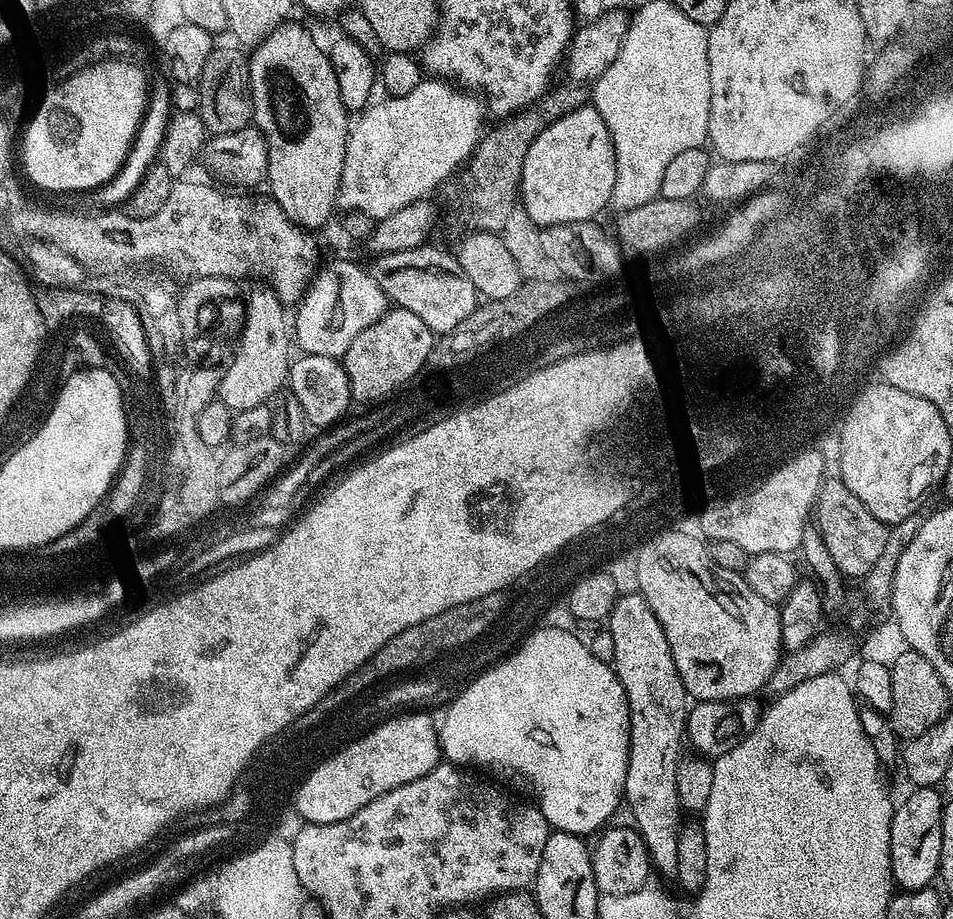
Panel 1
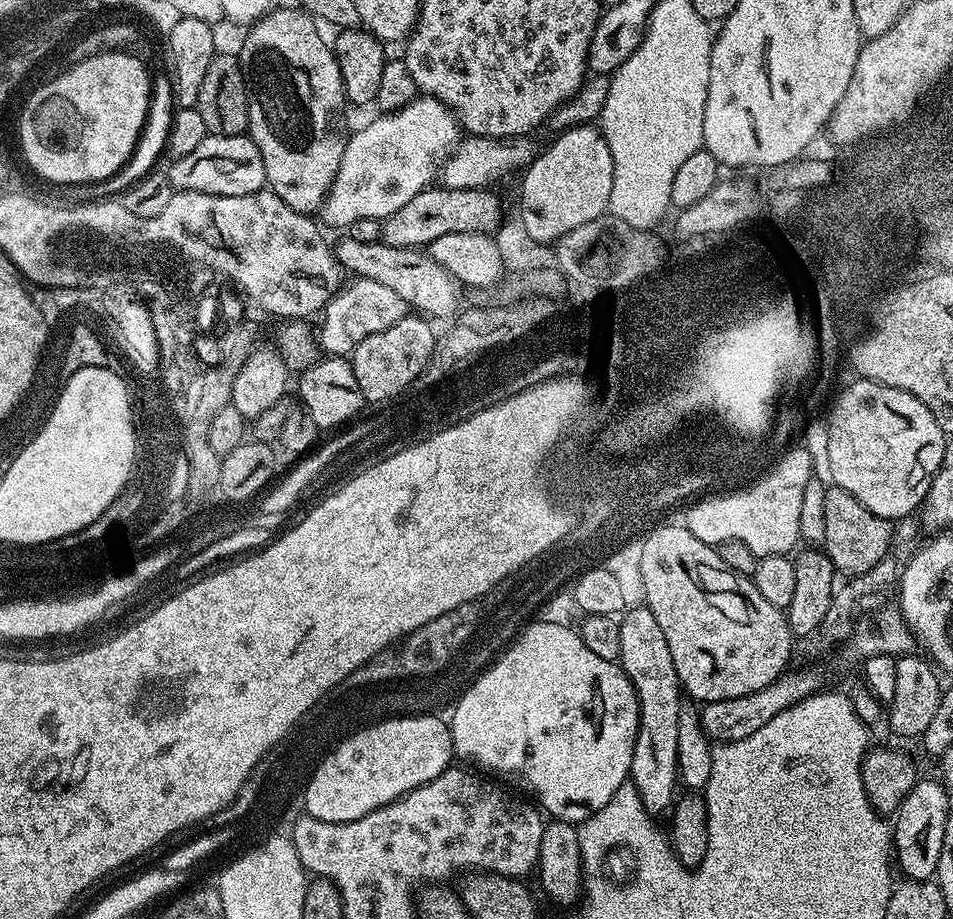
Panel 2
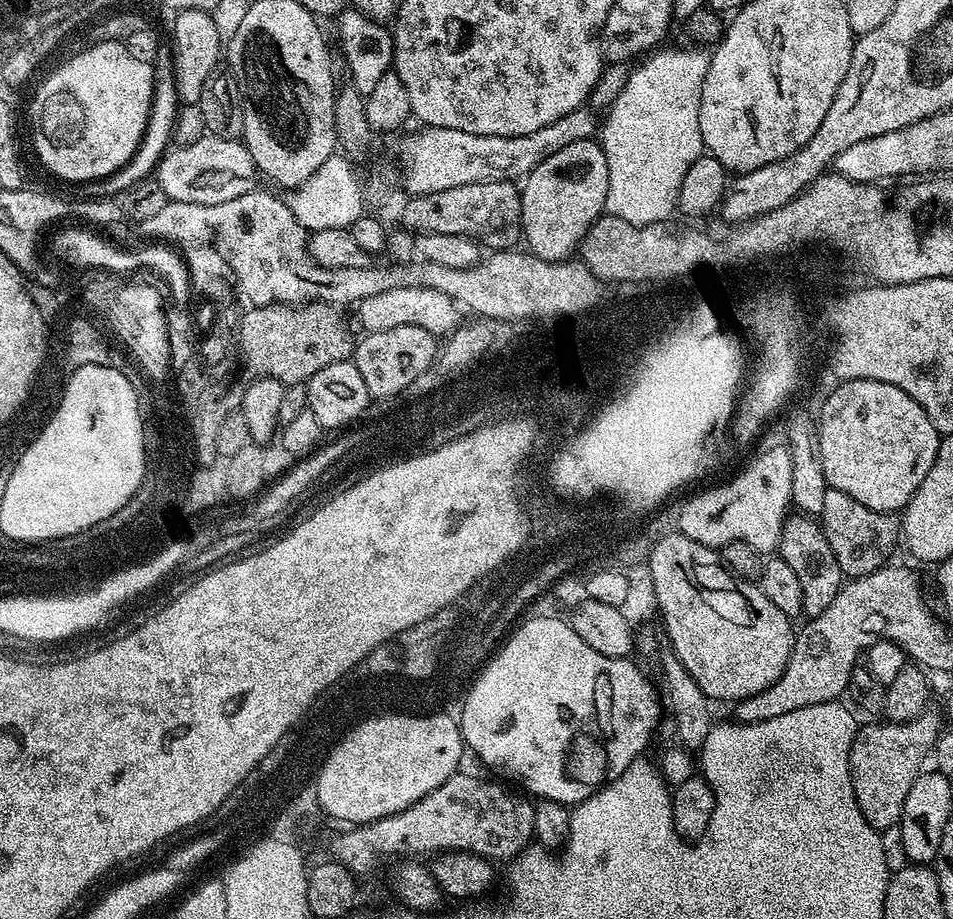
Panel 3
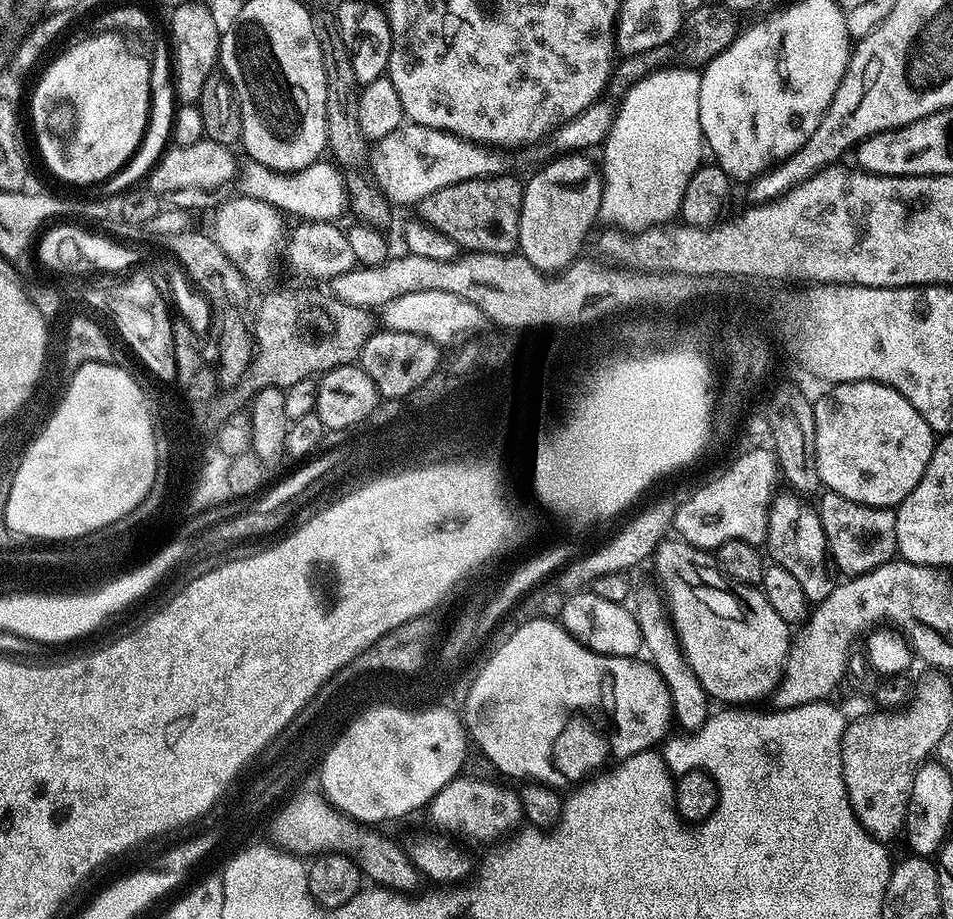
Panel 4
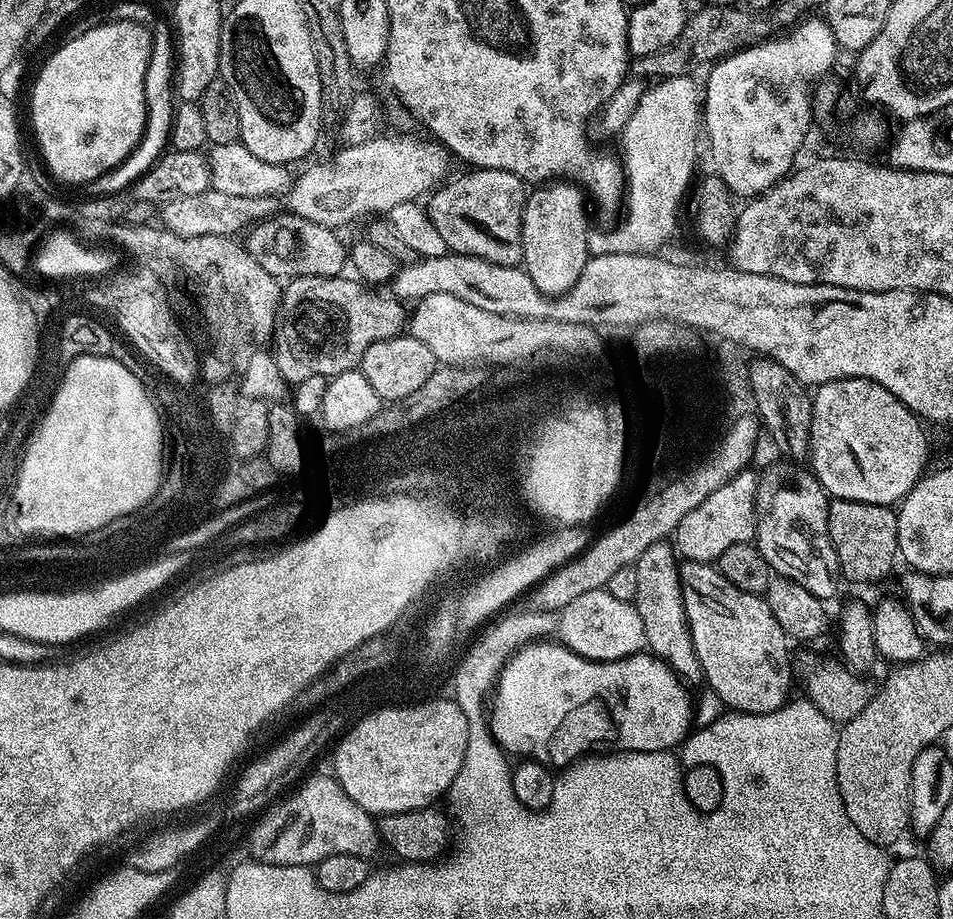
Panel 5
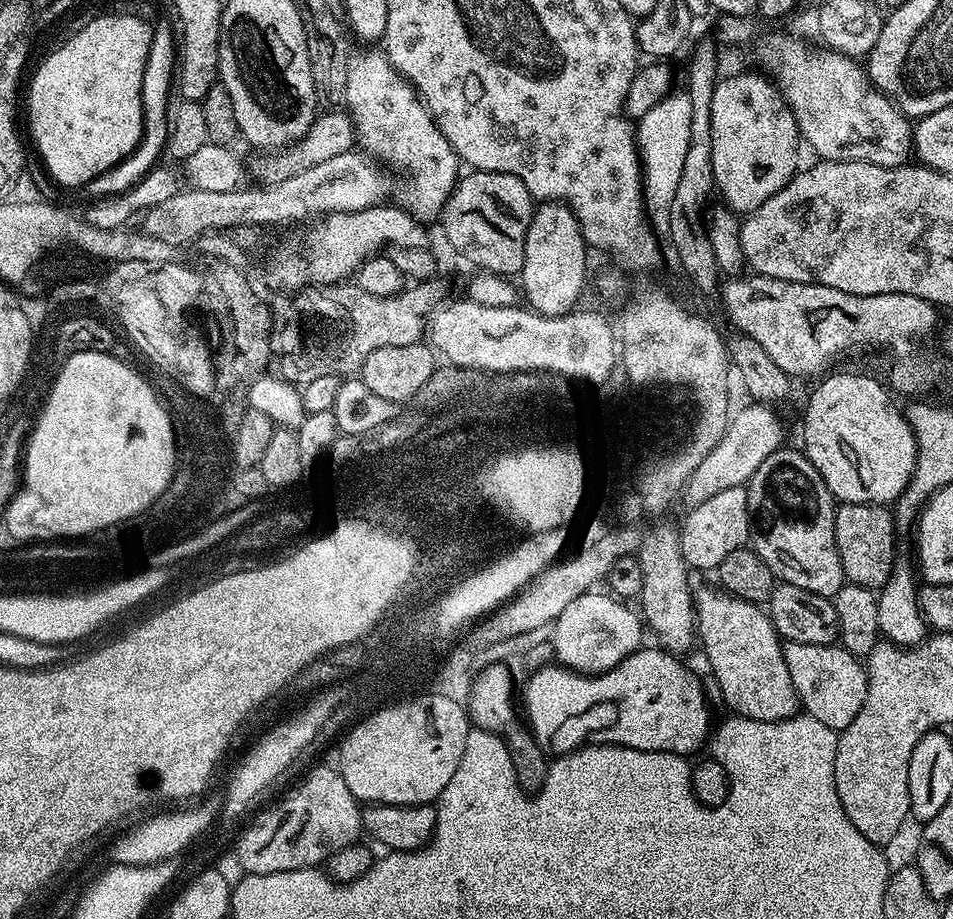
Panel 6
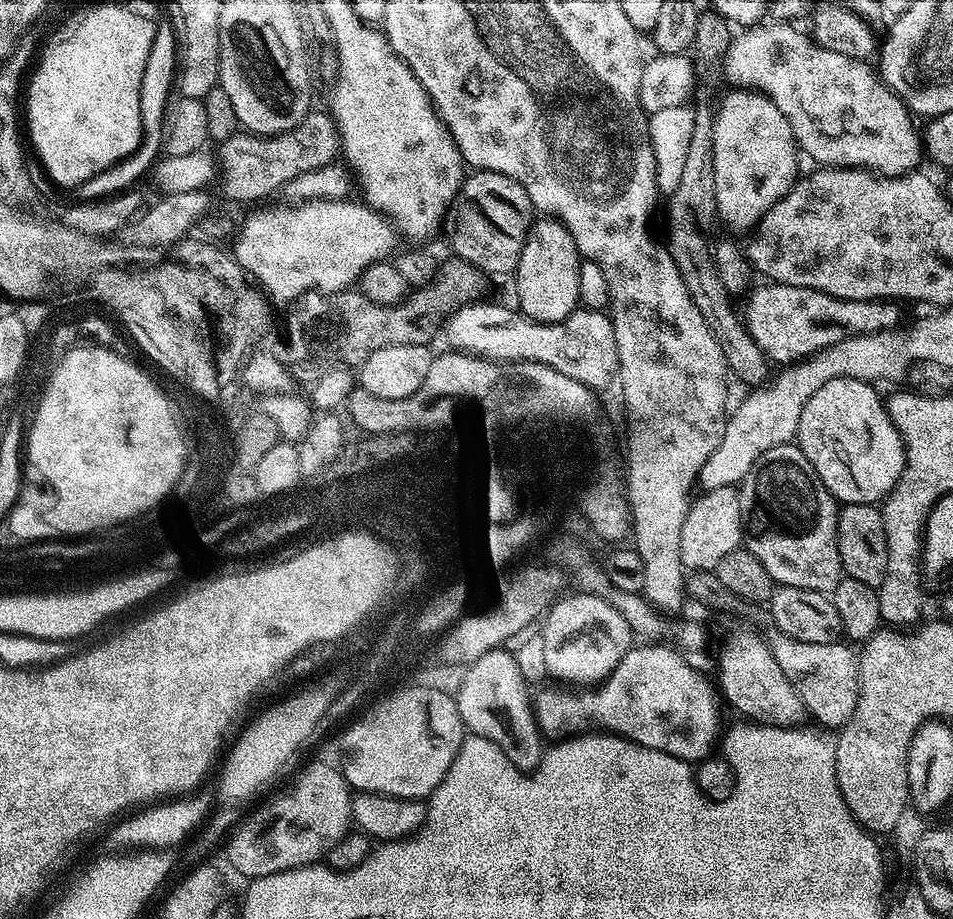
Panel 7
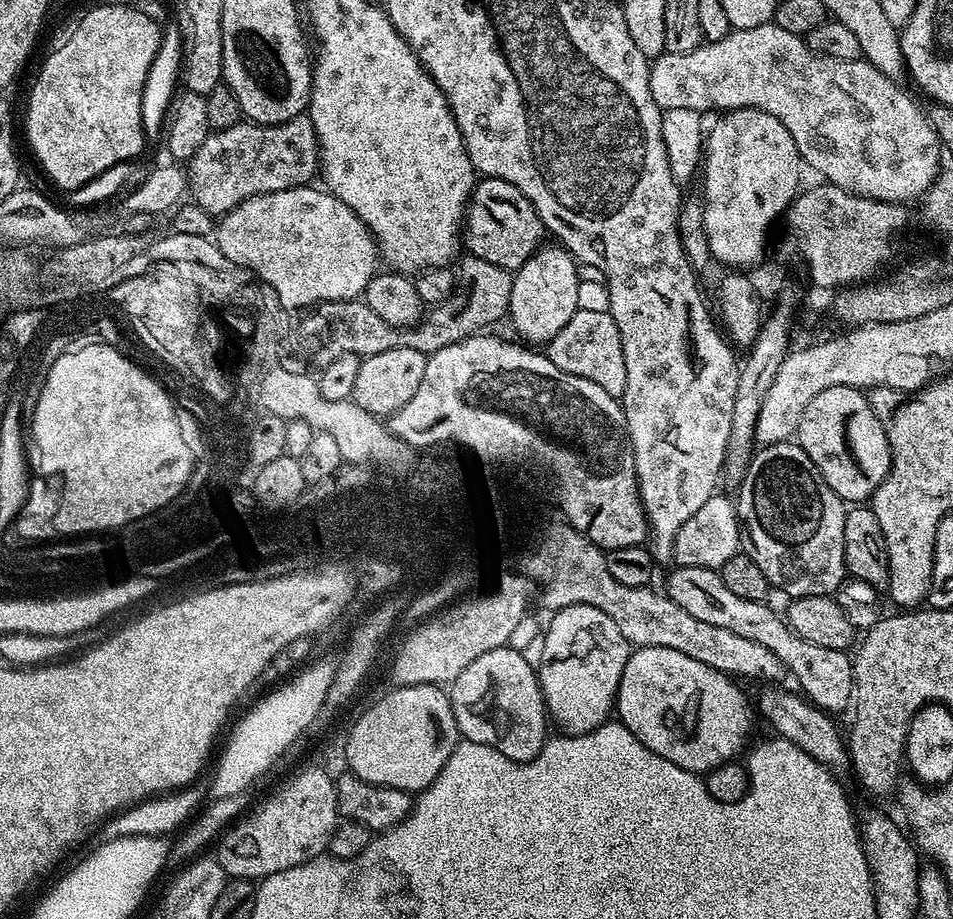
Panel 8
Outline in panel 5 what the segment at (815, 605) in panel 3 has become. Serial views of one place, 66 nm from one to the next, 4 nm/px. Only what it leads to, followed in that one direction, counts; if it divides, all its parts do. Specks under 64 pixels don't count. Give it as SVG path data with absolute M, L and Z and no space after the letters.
M796 462L783 463L770 465L768 473L759 477L754 544L775 575L792 579L810 594L828 602L836 592L840 570L828 529L830 497L815 472Z

